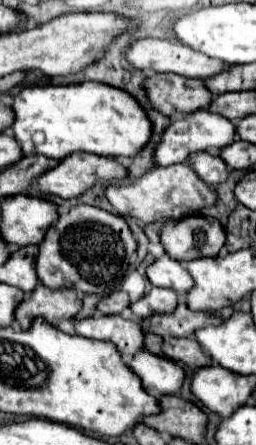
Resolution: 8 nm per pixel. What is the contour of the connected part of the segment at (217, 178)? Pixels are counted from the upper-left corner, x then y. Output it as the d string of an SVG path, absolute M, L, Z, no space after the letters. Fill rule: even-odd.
M207 151L193 155L193 169L205 183L209 183L213 187L225 183L229 177L227 163L219 155L211 155Z

